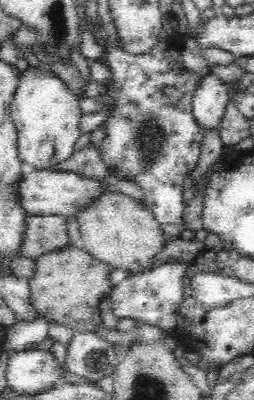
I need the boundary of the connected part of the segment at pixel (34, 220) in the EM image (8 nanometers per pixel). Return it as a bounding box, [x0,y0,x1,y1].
[22,215,69,261]

